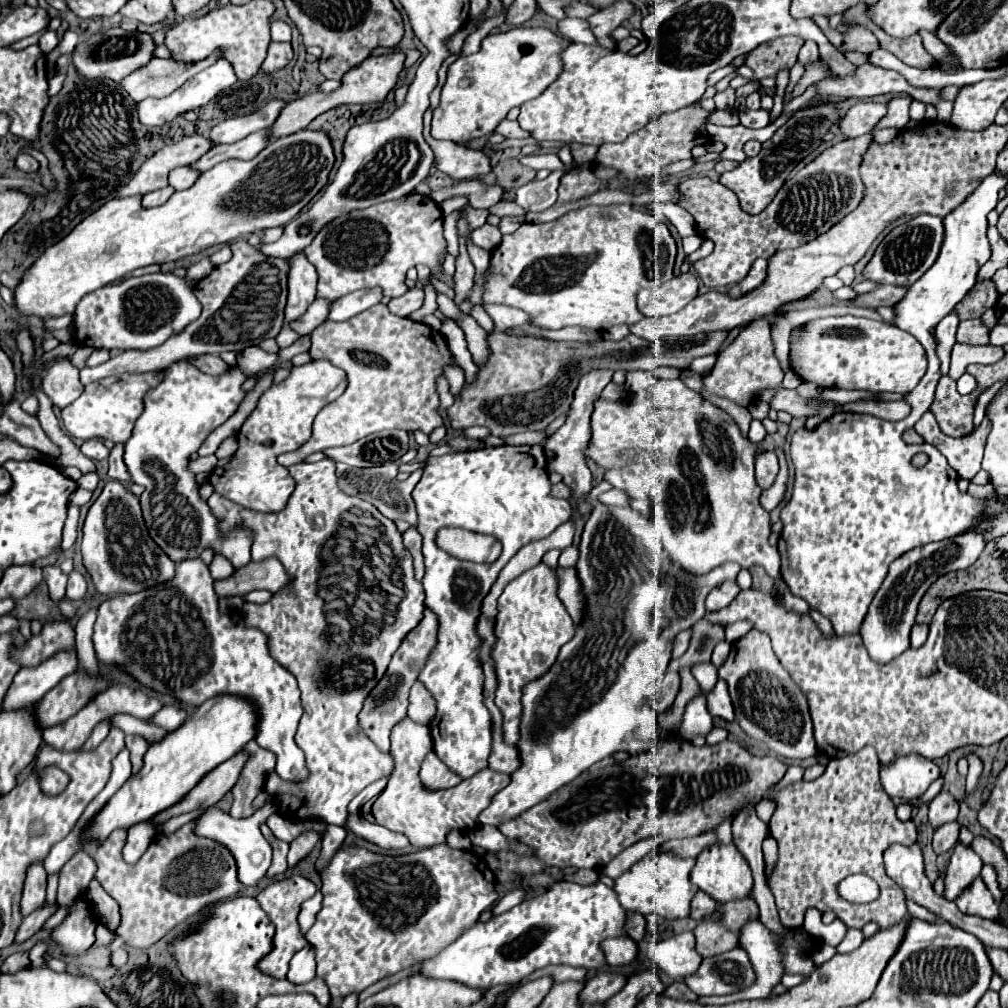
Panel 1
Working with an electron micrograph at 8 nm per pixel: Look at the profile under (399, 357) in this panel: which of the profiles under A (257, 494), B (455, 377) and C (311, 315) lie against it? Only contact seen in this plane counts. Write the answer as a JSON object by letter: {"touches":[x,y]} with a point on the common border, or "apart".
{"A":{"touches":[319,411]},"B":{"touches":[445,365]},"C":{"touches":[317,325]}}

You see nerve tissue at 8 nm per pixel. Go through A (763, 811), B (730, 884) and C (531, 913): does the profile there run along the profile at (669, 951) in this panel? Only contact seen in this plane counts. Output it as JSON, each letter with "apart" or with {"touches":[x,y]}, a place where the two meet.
{"A":"apart","B":"apart","C":"apart"}

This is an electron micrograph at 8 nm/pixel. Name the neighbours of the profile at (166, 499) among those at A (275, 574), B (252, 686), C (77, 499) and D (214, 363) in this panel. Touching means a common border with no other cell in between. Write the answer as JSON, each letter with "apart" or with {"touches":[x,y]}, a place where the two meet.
{"A":{"touches":[243,565]},"B":{"touches":[188,557]},"C":"apart","D":{"touches":[205,371]}}

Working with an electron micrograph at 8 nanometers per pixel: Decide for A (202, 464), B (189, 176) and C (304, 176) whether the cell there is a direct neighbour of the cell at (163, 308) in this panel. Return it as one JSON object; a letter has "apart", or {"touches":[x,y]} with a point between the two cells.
{"A":"apart","B":"apart","C":{"touches":[97,289]}}

